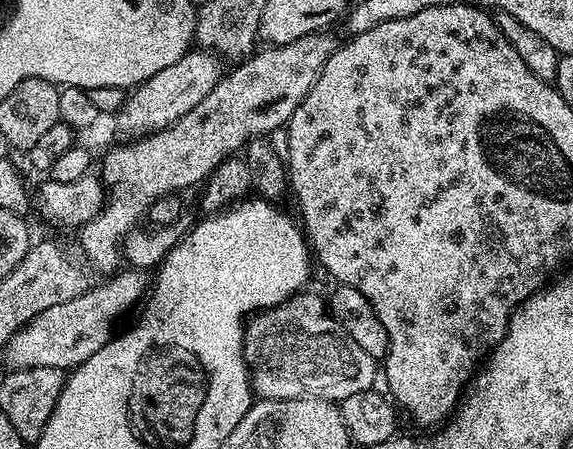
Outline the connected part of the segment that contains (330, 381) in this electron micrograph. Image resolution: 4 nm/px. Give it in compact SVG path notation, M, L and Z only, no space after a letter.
M296 294L273 309L257 312L247 322L246 336L242 338L242 356L246 358L246 365L250 368L250 386L253 394L258 399L329 399L331 401L341 401L352 397L352 393L371 390L375 386L374 367L376 367L376 360L368 357L368 353L364 353L364 349L360 349L360 345L356 345L356 341L349 339L340 329L340 325L336 325L336 321L330 316L327 300L323 296L321 299L318 295L306 294Z

